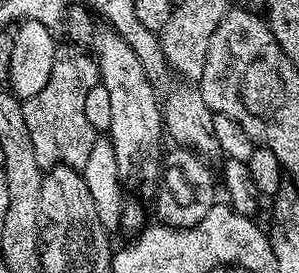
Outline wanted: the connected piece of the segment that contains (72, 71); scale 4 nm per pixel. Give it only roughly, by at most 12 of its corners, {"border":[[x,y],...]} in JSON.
{"border":[[56,47],[49,82],[22,101],[43,169],[81,170],[97,134],[85,98],[99,62]]}

